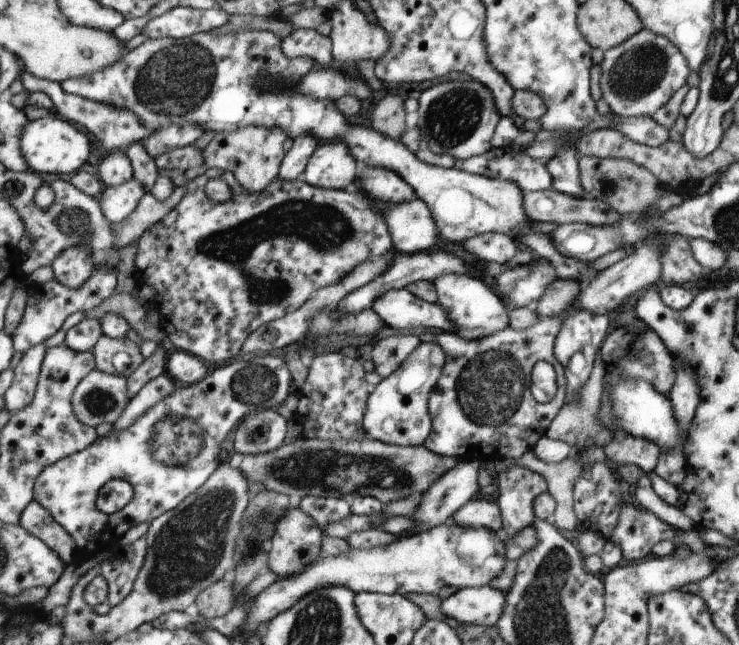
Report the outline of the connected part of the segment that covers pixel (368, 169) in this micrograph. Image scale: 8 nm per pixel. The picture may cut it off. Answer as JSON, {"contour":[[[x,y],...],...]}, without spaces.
{"contour":[[[369,164],[357,167],[359,188],[365,190],[369,198],[377,198],[379,202],[407,202],[416,198],[415,190],[399,173],[389,168]]]}

